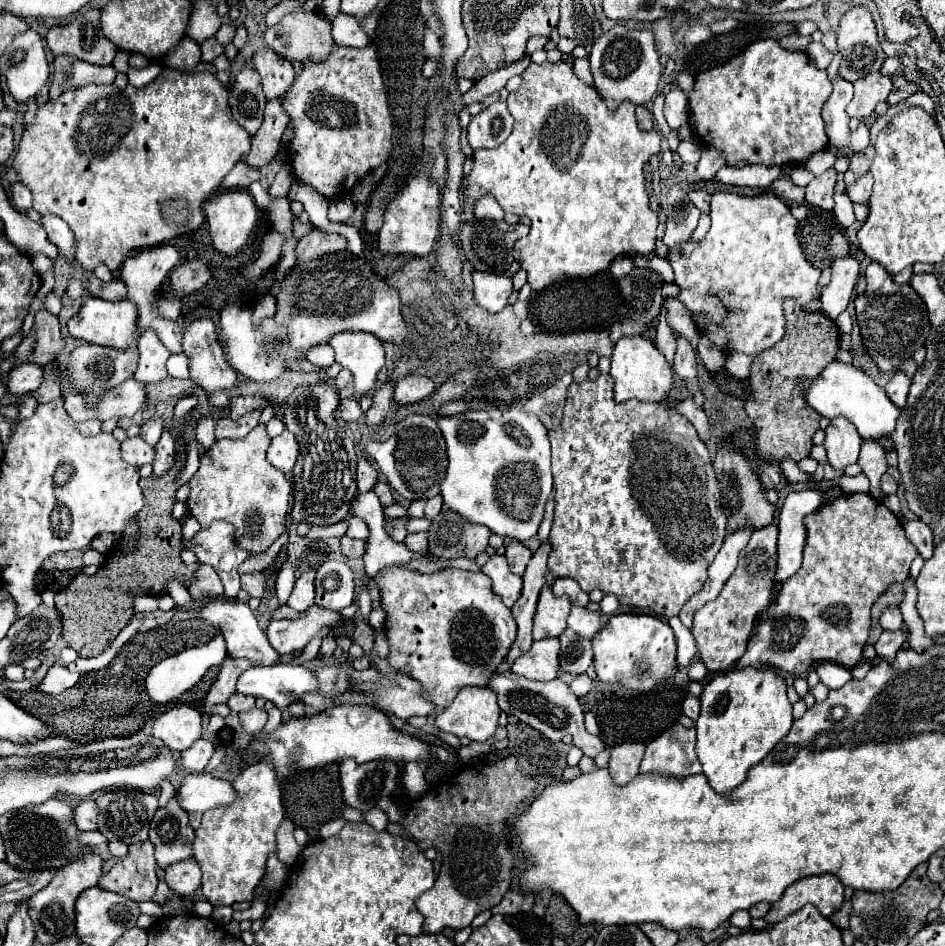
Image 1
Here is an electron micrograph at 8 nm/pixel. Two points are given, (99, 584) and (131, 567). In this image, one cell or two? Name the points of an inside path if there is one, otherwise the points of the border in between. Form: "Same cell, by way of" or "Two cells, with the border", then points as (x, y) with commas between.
Same cell, by way of (107, 582)

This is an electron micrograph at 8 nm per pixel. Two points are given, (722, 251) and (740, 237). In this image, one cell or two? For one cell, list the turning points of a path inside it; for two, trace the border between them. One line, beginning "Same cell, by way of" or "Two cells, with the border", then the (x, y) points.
Same cell, by way of (730, 243)

